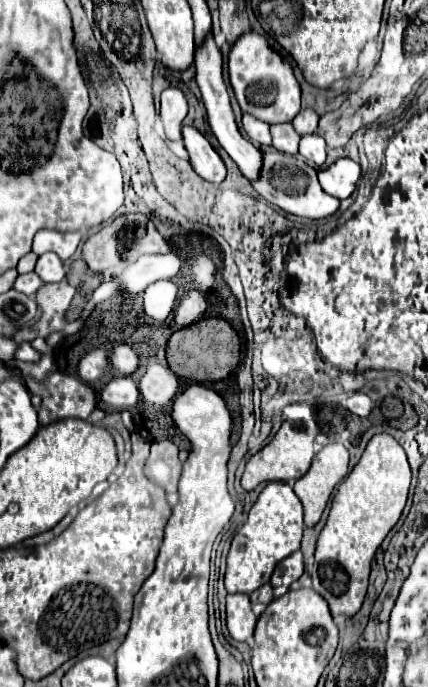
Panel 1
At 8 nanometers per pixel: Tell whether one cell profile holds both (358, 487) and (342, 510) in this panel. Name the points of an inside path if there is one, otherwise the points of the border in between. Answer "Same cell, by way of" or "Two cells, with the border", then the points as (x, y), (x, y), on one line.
Same cell, by way of (351, 498)

